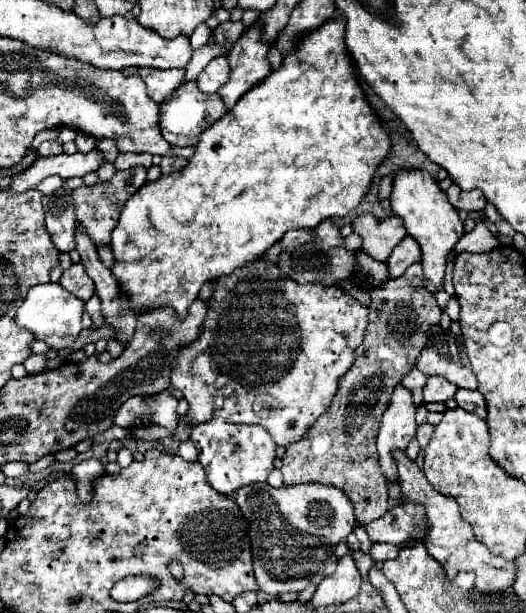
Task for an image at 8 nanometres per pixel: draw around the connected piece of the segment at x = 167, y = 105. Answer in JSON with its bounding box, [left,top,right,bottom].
[161,82,225,144]

